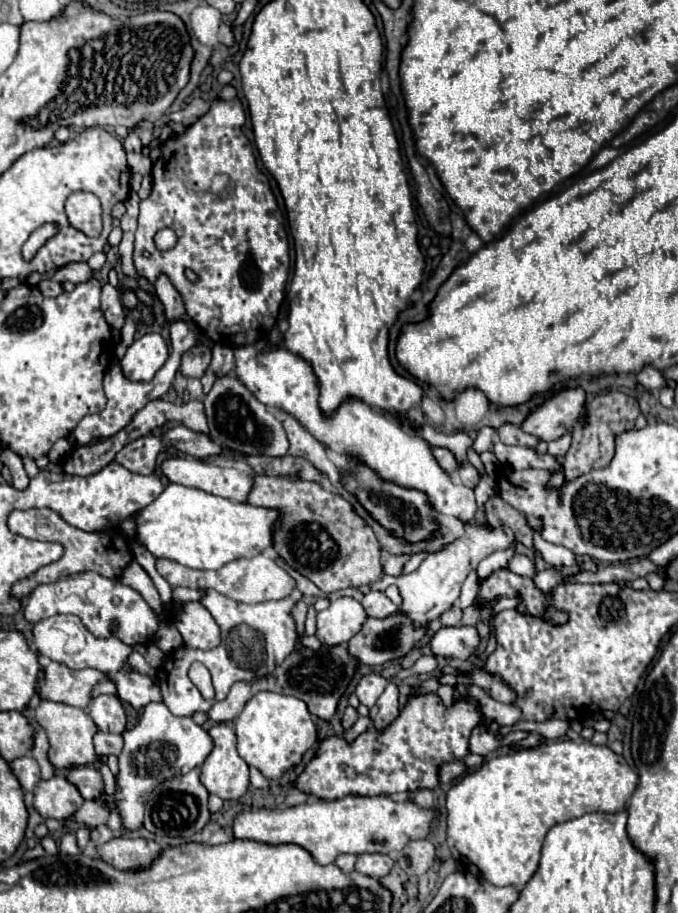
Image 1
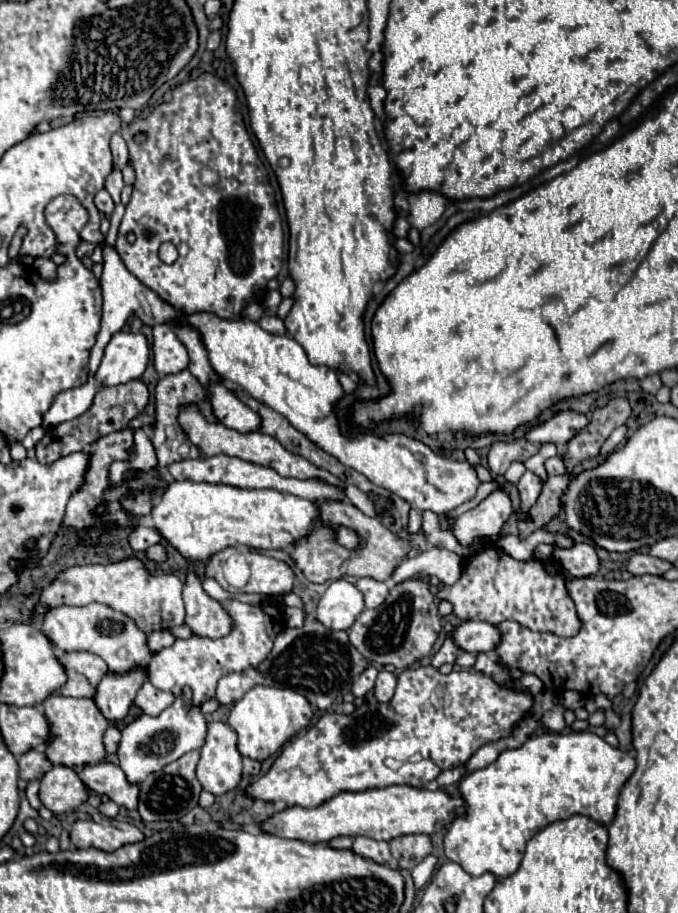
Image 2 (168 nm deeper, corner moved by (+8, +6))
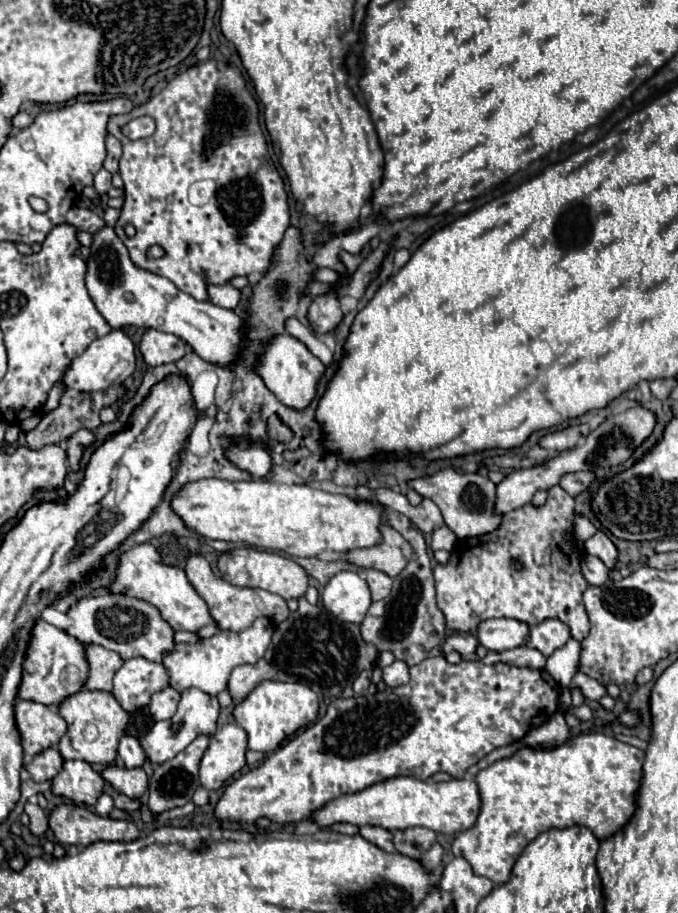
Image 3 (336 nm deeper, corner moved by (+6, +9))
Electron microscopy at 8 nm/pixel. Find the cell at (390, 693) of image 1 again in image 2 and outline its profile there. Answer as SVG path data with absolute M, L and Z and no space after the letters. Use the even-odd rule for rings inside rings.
M381 669L377 675L377 683L375 683L377 701L389 701L395 693L395 687L397 687L397 677L393 673Z

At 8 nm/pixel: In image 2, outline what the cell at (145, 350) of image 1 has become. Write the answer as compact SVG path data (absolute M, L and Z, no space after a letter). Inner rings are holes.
M115 333L103 351L95 381L113 387L139 379L149 363L149 345L143 333Z

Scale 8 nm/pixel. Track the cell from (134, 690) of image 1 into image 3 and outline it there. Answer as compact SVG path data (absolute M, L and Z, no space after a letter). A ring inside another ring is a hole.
M171 686L155 692L149 702L149 712L153 720L169 720L169 716L173 716L173 712L177 710L177 700L179 692Z

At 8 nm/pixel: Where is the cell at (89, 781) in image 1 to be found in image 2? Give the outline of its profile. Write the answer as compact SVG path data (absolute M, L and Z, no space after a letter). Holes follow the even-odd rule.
M105 761L97 763L97 765L87 765L79 771L79 777L91 791L95 791L99 795L107 795L117 805L121 805L129 811L137 809L139 785L127 781L127 777L123 775L123 769L119 765L105 763Z

